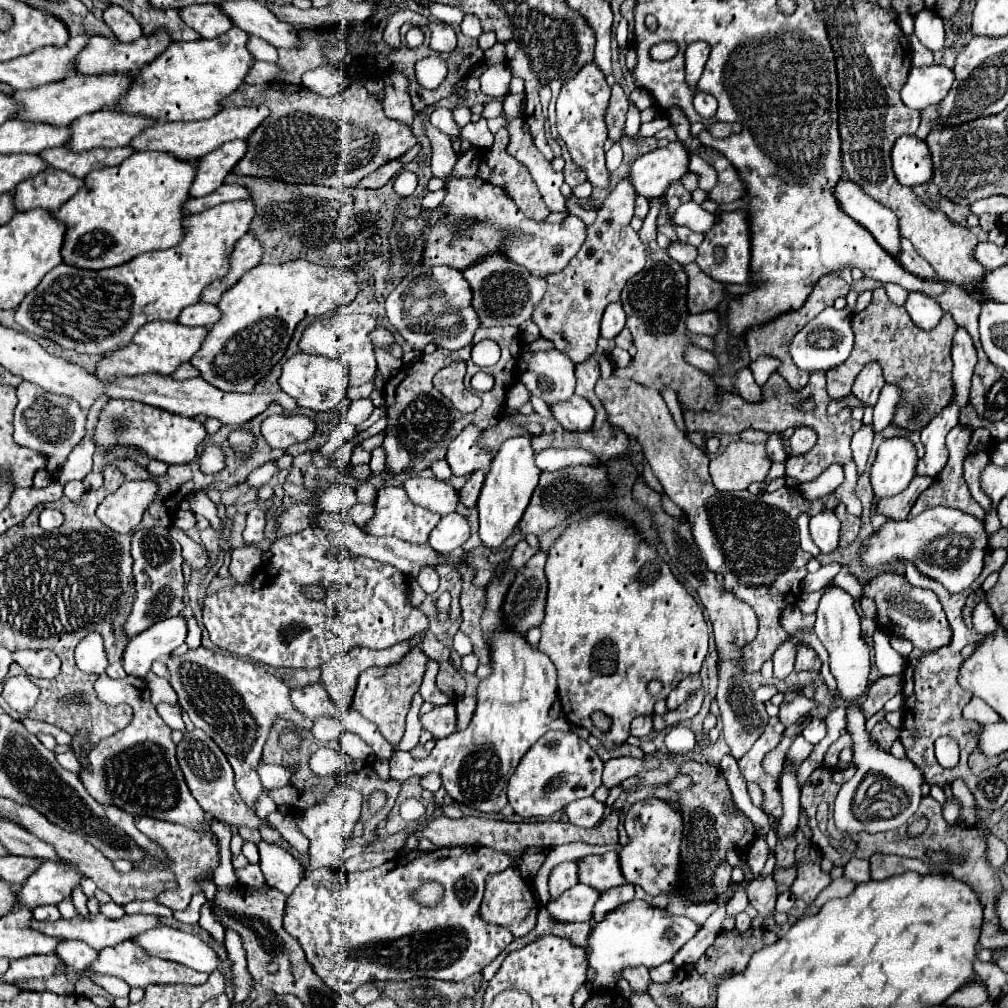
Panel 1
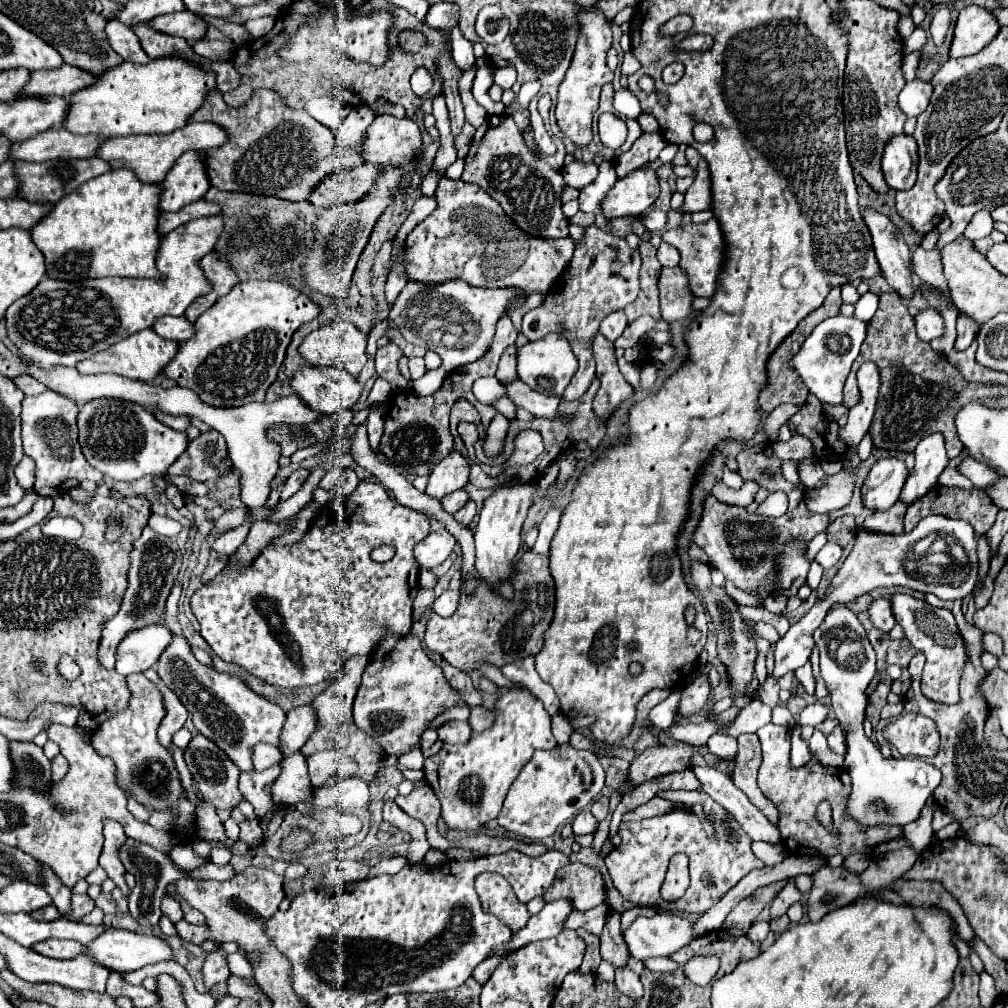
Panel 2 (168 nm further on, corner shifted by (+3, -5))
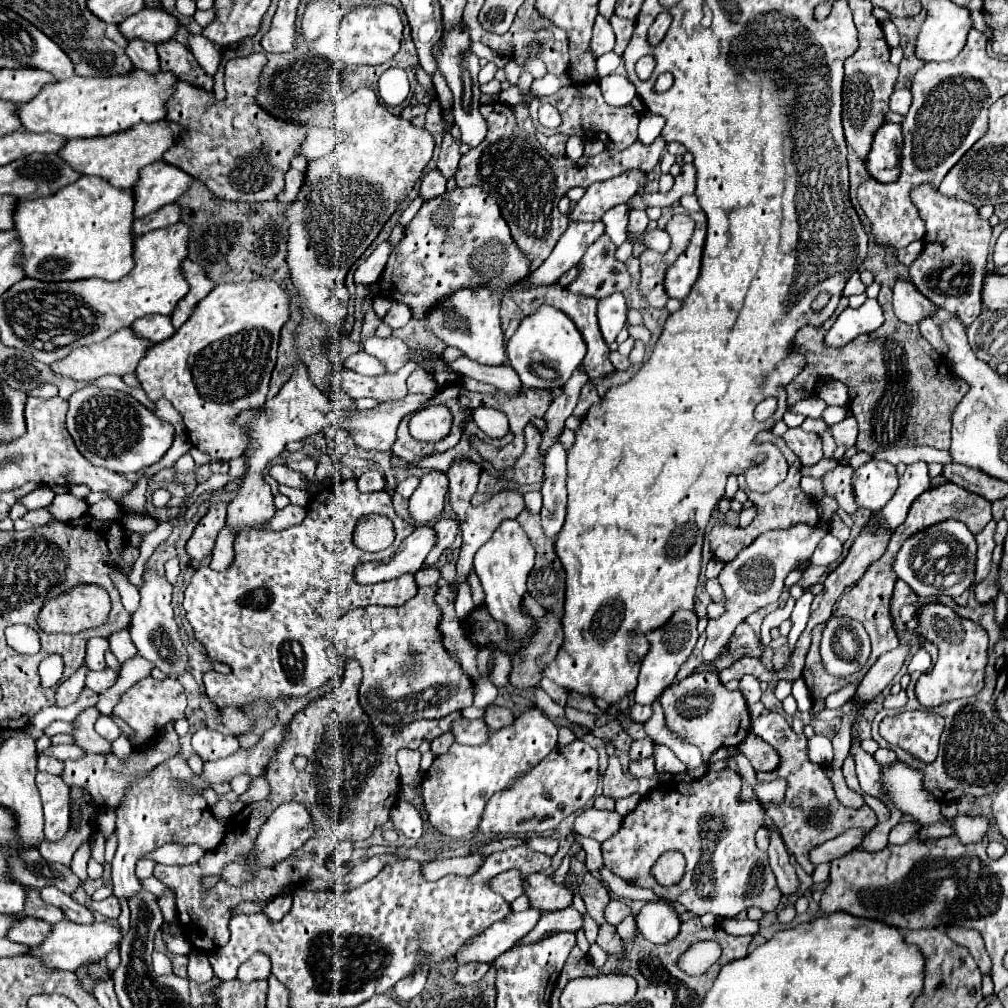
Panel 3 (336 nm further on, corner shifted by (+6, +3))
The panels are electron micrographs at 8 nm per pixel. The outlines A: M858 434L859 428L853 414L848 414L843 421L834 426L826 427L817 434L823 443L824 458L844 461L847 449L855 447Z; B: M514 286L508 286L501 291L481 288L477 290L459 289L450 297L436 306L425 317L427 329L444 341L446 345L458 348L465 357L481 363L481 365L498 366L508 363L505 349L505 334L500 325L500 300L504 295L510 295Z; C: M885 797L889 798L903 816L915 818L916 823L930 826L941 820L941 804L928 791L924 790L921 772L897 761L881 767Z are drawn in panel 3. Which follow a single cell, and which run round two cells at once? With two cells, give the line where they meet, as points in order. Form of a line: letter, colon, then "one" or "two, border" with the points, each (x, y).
A: two, border (831, 426), (830, 431), (834, 442), (833, 457)
B: one
C: one

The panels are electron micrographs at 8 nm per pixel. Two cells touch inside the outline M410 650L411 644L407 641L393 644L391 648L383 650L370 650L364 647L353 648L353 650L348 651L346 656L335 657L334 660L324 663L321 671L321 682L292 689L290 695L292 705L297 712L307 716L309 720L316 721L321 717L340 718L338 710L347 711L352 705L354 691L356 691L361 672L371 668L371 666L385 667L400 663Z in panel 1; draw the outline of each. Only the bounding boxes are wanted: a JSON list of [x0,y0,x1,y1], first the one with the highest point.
[[321,641,411,711],[291,682,340,721]]

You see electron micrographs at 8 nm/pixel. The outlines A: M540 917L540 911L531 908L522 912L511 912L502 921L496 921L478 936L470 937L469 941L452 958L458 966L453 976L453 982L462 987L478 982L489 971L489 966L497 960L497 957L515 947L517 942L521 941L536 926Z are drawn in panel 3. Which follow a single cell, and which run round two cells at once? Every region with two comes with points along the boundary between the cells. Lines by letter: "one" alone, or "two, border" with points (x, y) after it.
A: two, border (458, 966), (472, 962), (481, 962), (488, 966)

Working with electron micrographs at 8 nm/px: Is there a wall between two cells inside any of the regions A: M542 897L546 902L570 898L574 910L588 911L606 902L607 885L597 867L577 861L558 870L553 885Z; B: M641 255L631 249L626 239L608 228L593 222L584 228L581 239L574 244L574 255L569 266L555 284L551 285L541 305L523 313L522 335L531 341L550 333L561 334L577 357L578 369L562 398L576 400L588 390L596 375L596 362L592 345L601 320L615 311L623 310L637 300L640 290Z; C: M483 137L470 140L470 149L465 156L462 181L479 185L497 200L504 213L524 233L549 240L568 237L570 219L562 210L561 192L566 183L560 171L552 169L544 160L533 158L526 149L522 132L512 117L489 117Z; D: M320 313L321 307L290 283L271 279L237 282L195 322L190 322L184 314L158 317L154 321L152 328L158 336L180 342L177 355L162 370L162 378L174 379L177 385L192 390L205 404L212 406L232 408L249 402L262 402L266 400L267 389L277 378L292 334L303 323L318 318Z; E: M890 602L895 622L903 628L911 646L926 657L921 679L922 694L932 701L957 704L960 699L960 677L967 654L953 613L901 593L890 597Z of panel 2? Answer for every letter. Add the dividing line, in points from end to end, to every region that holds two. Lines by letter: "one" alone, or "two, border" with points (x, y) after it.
A: one
B: one
C: one
D: two, border (194, 322), (195, 329), (192, 336), (180, 342)
E: one

